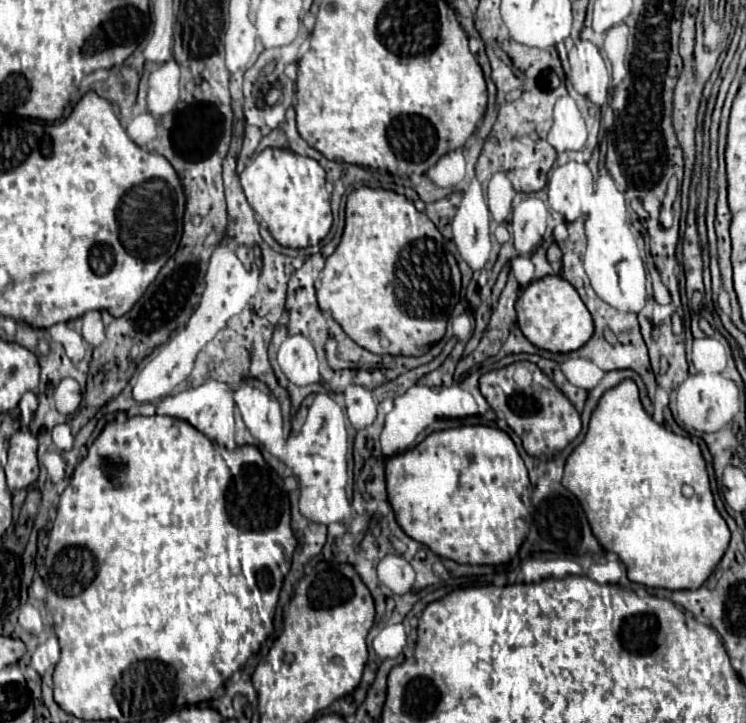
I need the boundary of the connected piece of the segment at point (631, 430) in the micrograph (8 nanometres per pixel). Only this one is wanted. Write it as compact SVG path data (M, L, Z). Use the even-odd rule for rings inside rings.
M623 381L619 383L617 387L613 387L611 391L607 391L603 395L603 399L599 401L599 407L593 411L591 415L591 423L589 423L589 431L583 439L583 443L579 447L575 447L575 451L569 455L567 463L565 463L565 475L563 475L563 485L579 499L587 519L589 519L589 525L593 529L593 535L599 539L599 543L603 545L605 551L613 551L619 555L619 559L623 561L623 565L627 567L627 577L635 583L641 583L641 585L647 585L647 587L663 587L663 589L699 589L705 579L713 573L713 569L717 567L719 559L723 557L727 545L729 545L729 527L725 523L725 519L719 515L719 511L715 509L715 503L713 503L713 493L711 493L711 487L709 487L709 477L707 477L707 471L705 471L705 461L703 461L703 455L701 455L701 449L699 445L695 445L689 437L683 437L683 435L675 435L669 427L665 425L659 425L651 419L651 415L645 413L641 401L639 401L639 389L633 381ZM681 485L691 485L695 489L695 495L693 497L683 497L681 493Z

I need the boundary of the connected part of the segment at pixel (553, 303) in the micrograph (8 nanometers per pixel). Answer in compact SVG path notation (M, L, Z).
M547 275L543 279L531 281L521 297L515 303L517 309L517 325L523 335L535 345L551 353L571 353L583 347L587 339L591 339L593 323L591 313L581 301L575 287L559 275Z

